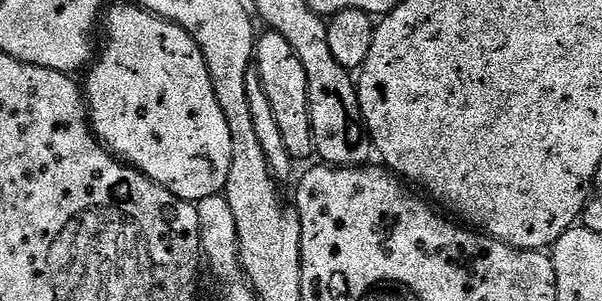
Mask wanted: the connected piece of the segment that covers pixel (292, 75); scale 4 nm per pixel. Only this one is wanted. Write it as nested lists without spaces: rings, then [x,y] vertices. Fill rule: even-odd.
[[[264,31],[259,34],[254,54],[254,68],[260,72],[260,82],[266,91],[266,99],[270,99],[270,108],[274,110],[274,120],[282,131],[282,139],[286,143],[286,151],[290,151],[293,159],[312,157],[312,124],[310,123],[310,103],[306,95],[306,71],[302,71],[302,63],[298,55],[294,55],[294,47],[282,39],[280,33]]]

